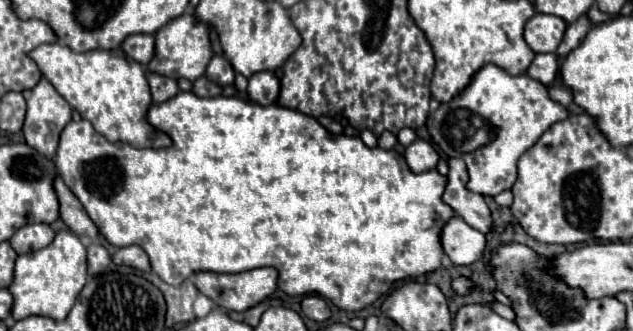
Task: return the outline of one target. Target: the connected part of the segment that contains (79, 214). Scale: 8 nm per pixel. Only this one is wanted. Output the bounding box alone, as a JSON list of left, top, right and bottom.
[55,175,99,239]

